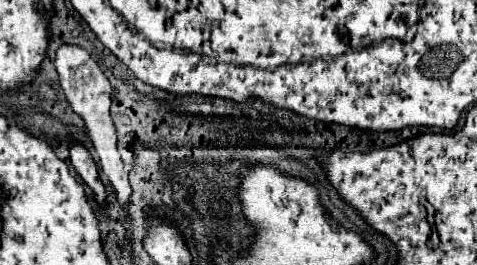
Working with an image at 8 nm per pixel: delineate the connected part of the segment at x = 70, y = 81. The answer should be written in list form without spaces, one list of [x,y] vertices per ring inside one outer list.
[[[63,43],[57,49],[55,69],[59,73],[59,83],[61,83],[63,91],[65,91],[67,101],[71,103],[73,111],[83,117],[83,121],[85,121],[85,125],[89,129],[87,133],[89,133],[89,137],[93,141],[93,147],[95,147],[95,153],[99,157],[103,173],[109,177],[111,185],[115,187],[117,199],[121,203],[127,203],[129,195],[131,195],[131,187],[129,187],[125,165],[123,165],[123,161],[119,157],[119,151],[117,151],[115,125],[113,125],[113,121],[109,117],[109,107],[111,107],[111,85],[109,85],[109,79],[105,77],[105,73],[99,69],[95,59],[83,47],[71,45],[71,43]]]

